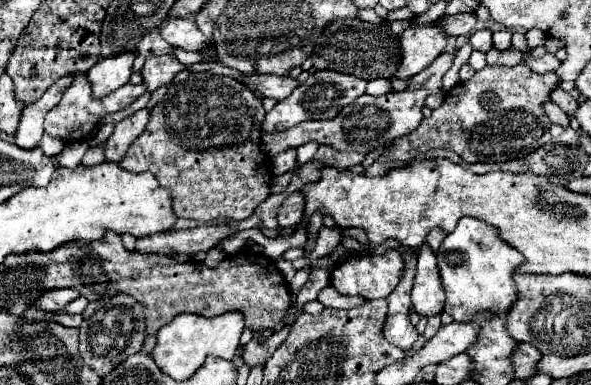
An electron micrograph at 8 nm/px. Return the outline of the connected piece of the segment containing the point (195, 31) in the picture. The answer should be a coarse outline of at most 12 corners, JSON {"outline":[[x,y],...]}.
{"outline":[[171,18],[159,34],[175,48],[203,52],[213,46],[193,20]]}

